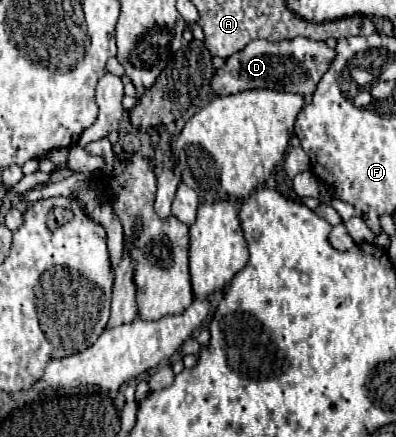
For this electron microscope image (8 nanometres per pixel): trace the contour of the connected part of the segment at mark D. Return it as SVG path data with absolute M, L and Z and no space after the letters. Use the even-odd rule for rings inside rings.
M294 37L270 43L266 39L250 41L242 51L230 55L210 81L214 95L234 95L248 89L272 89L298 95L312 95L320 77L334 61L334 51L324 41Z

